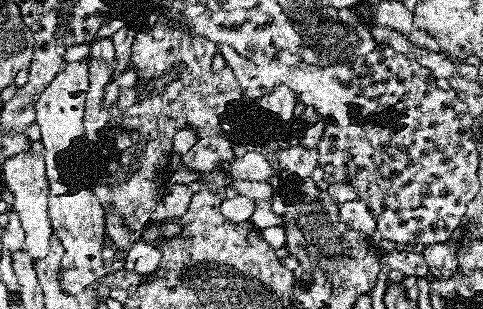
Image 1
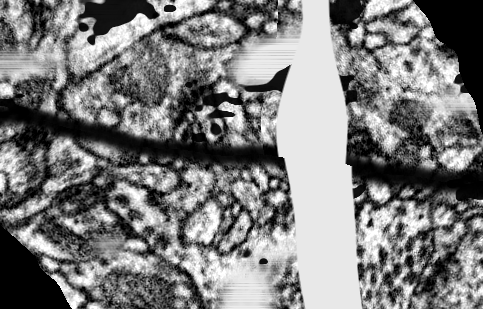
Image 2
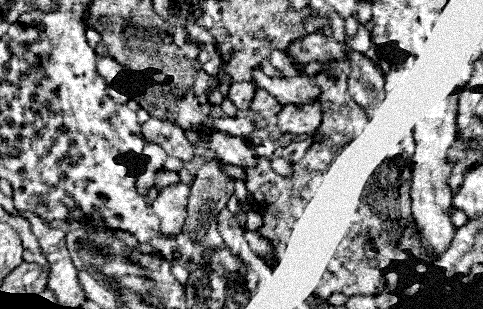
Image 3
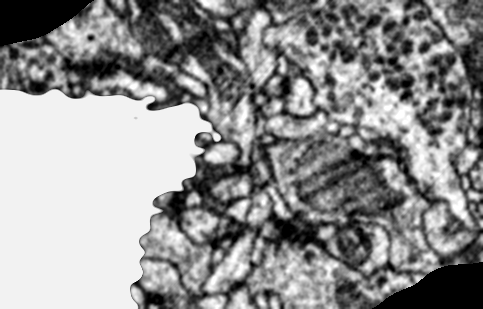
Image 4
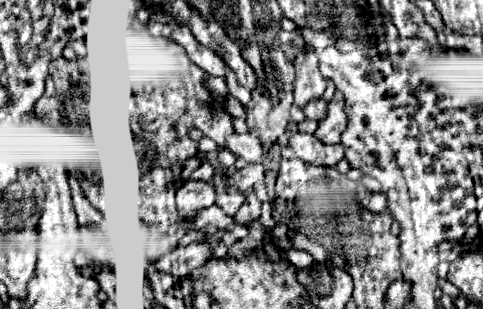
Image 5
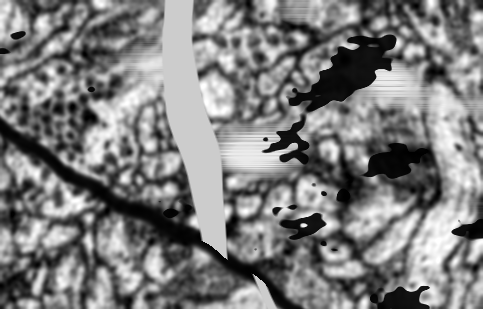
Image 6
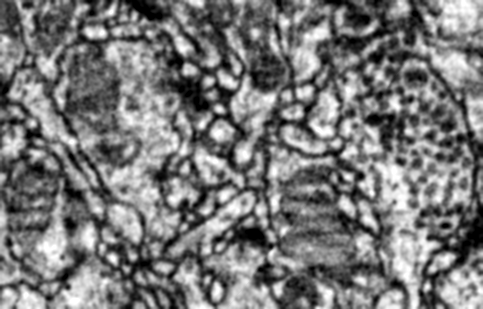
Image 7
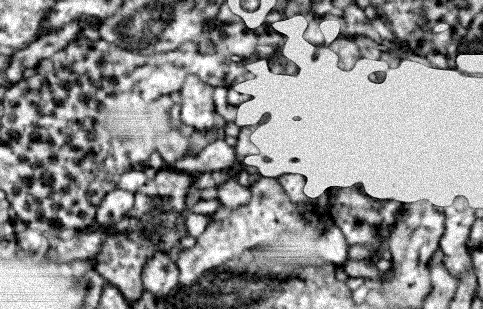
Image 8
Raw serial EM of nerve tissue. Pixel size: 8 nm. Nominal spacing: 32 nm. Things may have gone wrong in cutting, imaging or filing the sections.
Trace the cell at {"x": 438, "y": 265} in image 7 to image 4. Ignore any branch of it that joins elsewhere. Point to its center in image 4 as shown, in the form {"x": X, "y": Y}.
{"x": 468, "y": 157}

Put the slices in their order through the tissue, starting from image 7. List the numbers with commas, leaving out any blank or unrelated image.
7, 4, 5, 3, 2, 6, 1, 8

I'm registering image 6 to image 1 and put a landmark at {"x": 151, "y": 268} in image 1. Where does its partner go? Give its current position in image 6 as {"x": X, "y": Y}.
{"x": 329, "y": 260}

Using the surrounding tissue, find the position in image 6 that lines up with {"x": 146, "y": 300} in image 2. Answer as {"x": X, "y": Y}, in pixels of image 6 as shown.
{"x": 137, "y": 16}

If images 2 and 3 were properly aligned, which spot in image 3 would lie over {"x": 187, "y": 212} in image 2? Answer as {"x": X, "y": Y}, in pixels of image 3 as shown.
{"x": 191, "y": 216}

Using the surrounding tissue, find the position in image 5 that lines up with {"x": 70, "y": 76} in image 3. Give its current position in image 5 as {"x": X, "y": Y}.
{"x": 414, "y": 186}

